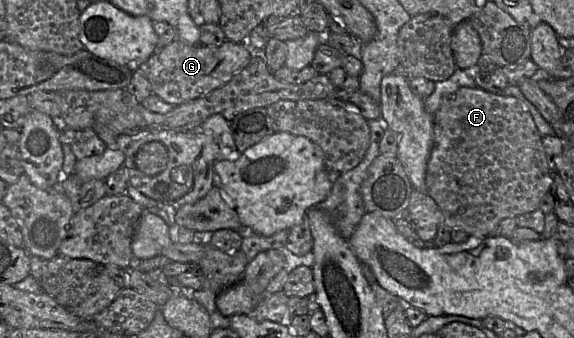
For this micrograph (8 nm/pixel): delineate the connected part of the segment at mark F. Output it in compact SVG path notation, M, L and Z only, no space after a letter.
M461 87L443 98L433 114L434 144L427 163L427 194L442 212L444 225L485 238L505 218L539 209L540 202L553 184L553 167L547 157L542 135L522 101L494 94L480 87Z

